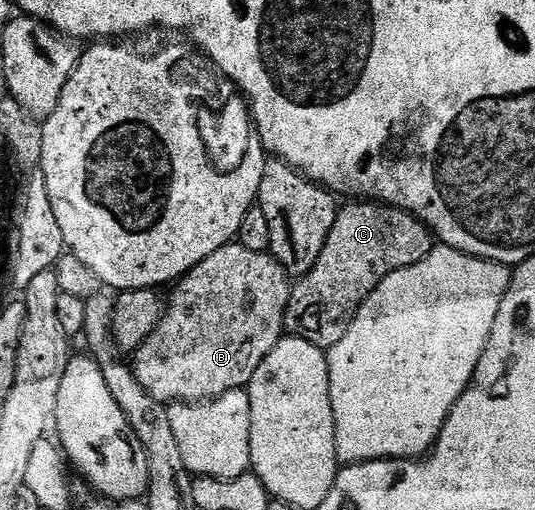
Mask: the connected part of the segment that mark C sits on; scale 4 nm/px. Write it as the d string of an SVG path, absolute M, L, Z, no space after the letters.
M349 201L338 210L335 225L331 225L331 233L327 237L327 245L323 245L323 253L319 253L319 261L306 275L300 276L292 284L289 293L289 304L285 314L285 331L290 336L311 341L311 345L328 349L343 341L343 333L351 329L351 321L359 313L359 309L371 297L371 293L391 273L404 267L423 261L433 252L434 236L428 227L406 211L398 207L390 207L376 201Z

